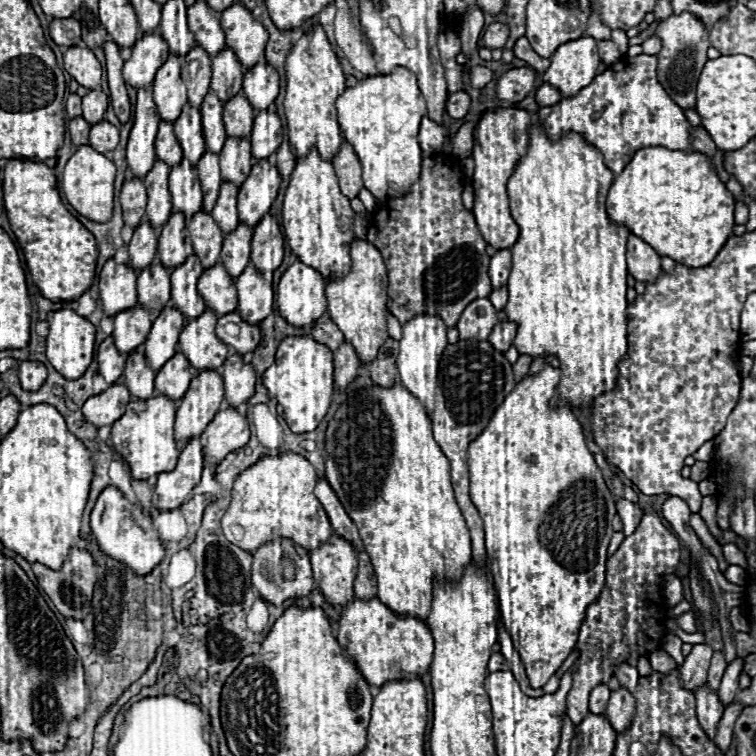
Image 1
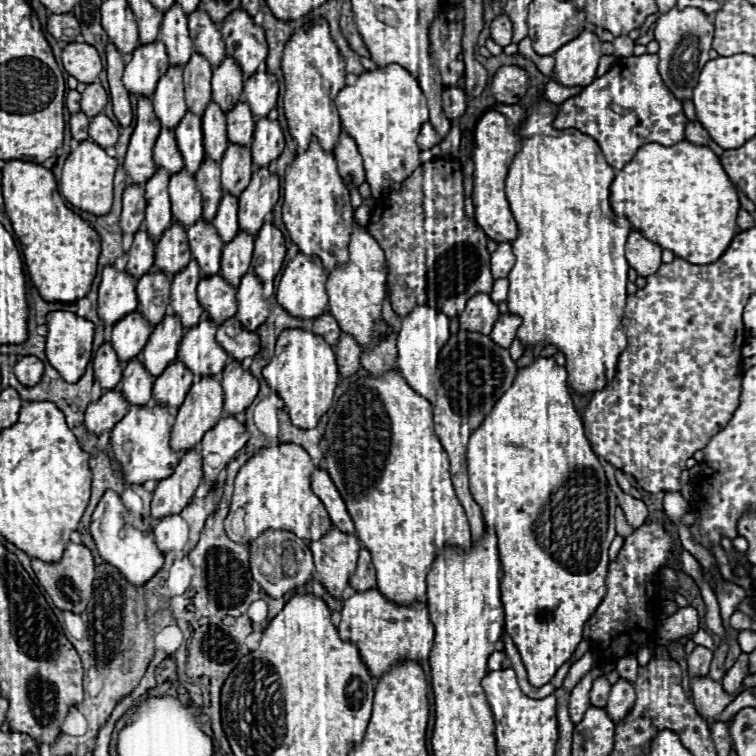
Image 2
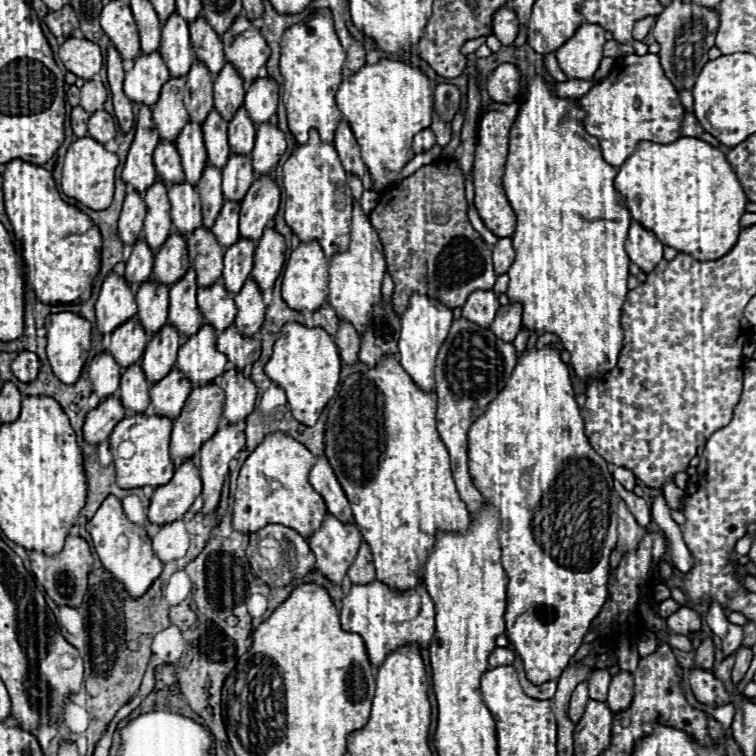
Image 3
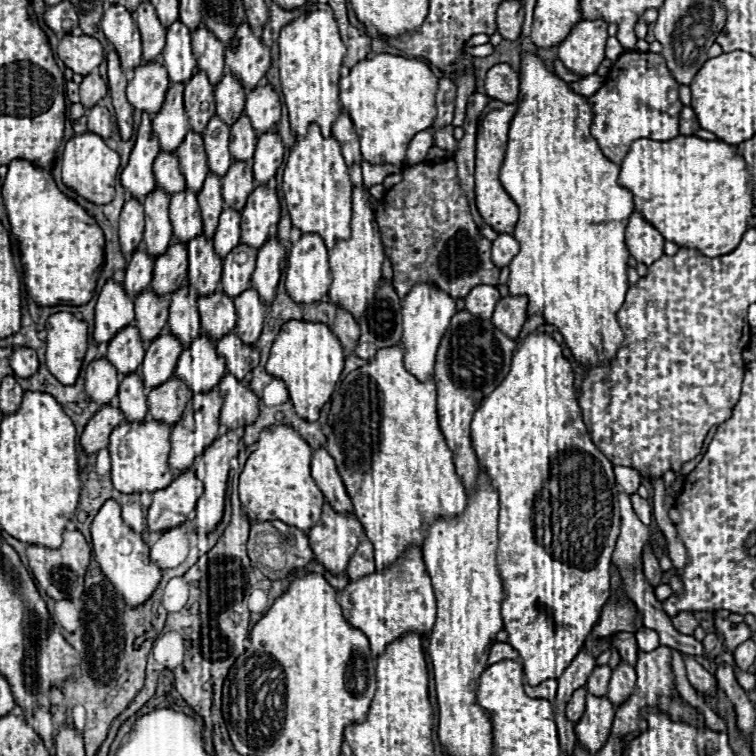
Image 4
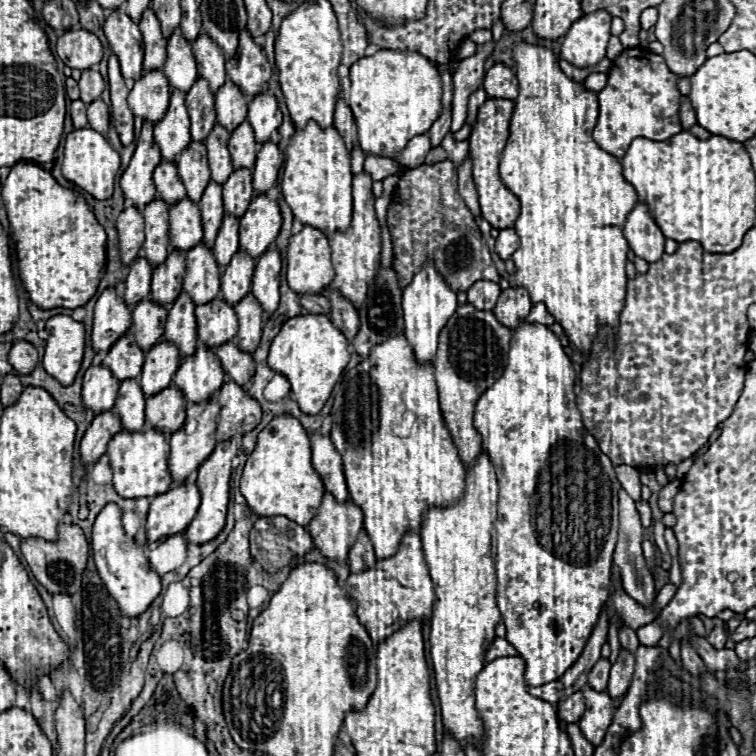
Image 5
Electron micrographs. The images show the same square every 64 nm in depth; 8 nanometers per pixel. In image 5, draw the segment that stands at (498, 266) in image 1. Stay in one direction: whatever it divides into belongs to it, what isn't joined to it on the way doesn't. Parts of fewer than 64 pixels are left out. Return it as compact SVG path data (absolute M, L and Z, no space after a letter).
M502 228L496 238L496 252L502 260L508 260L518 250L518 234L514 228Z

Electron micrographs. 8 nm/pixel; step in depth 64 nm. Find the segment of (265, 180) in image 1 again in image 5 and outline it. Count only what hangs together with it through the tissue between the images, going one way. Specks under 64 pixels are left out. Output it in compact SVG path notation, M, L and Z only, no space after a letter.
M266 194L252 198L246 214L240 218L240 248L258 260L280 234L282 216L276 202Z

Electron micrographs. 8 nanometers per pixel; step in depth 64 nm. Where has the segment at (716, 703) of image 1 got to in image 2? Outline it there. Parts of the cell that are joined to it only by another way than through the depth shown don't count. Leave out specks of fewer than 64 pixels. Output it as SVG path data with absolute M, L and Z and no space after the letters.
M710 676L692 678L692 696L696 710L708 724L714 724L718 720L718 714L743 690L744 687L741 686L735 695L730 695L722 690L720 682L712 680Z

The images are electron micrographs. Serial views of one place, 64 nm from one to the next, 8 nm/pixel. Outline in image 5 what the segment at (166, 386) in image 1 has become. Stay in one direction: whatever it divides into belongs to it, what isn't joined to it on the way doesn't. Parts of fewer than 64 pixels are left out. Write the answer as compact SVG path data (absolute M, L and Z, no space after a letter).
M168 386L160 394L146 400L146 426L166 434L174 434L184 426L186 400L174 388Z

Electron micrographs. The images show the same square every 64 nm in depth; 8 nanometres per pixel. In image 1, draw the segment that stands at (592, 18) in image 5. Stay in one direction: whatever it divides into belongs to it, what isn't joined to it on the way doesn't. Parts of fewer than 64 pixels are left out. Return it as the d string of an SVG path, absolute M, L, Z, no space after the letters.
M582 36L562 44L550 60L552 64L544 72L544 82L558 88L564 98L574 96L582 86L588 86L600 64L598 46L592 36Z

